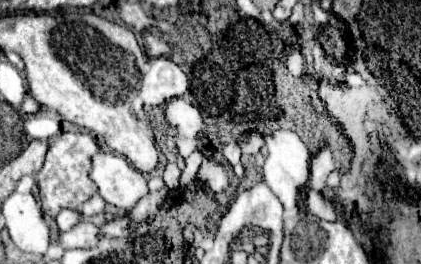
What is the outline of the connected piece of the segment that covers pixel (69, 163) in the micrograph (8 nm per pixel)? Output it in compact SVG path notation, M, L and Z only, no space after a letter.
M62 133L60 137L50 141L50 149L46 153L44 167L38 171L38 189L40 201L44 209L56 215L60 209L80 209L86 199L98 193L96 183L90 179L92 157L100 151L96 139L88 133Z

